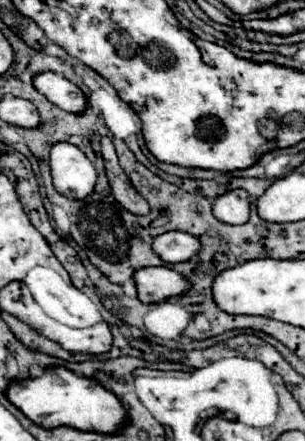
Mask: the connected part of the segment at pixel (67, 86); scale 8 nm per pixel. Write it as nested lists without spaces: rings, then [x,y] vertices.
[[[40,73],[34,77],[34,87],[56,107],[68,113],[84,113],[88,107],[88,97],[82,89],[58,73]]]

